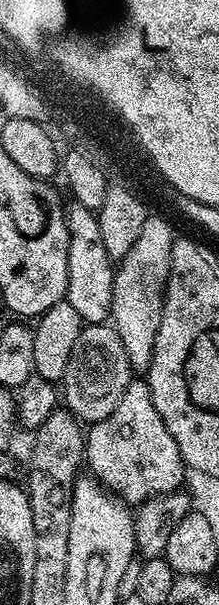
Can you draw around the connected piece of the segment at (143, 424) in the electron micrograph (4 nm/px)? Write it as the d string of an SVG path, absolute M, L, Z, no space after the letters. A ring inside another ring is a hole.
M138 378L131 379L112 415L89 427L84 462L93 477L127 504L141 504L157 494L170 494L183 485L188 473L176 440L152 404L149 383Z

